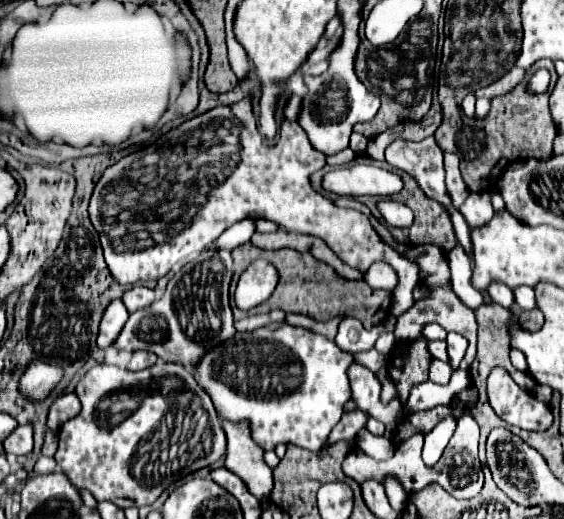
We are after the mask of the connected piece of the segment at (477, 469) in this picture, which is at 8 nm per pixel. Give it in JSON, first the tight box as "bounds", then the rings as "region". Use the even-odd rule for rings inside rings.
{"bounds":[433,403,483,499],"region":[[[465,403],[465,413],[457,421],[457,431],[451,437],[449,445],[445,447],[443,457],[437,461],[433,469],[437,469],[435,483],[439,483],[445,491],[449,491],[457,499],[469,499],[477,495],[483,487],[483,473],[481,473],[481,463],[477,457],[477,443],[479,443],[479,425],[471,415],[473,403]]]}

